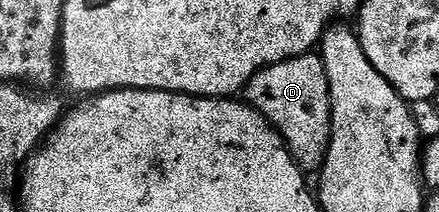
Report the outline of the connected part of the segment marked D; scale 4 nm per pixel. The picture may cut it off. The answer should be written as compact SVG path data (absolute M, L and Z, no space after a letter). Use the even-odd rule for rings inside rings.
M315 53L291 57L277 65L265 65L248 81L247 104L252 105L280 133L288 152L305 174L315 174L324 165L332 138L332 100L326 67Z

